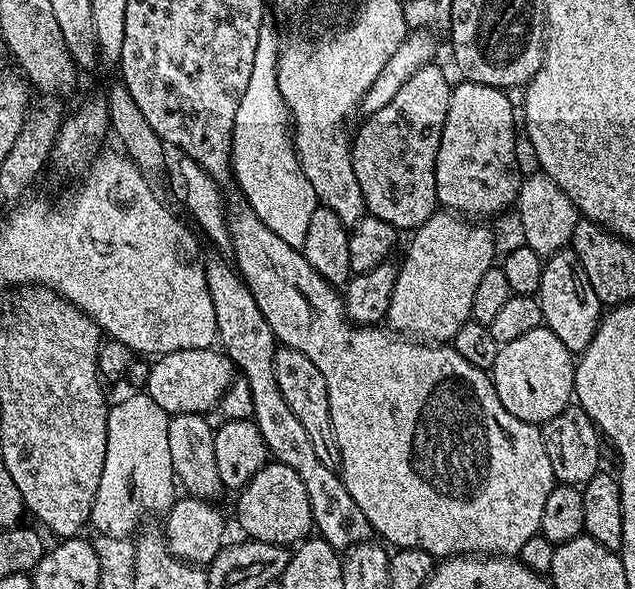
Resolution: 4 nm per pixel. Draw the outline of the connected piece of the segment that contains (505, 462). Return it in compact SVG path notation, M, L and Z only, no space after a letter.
M232 190L231 193L226 193L225 215L227 233L231 239L229 250L231 254L235 254L234 267L244 283L249 286L258 308L261 309L261 314L265 314L265 322L269 322L269 330L273 330L276 341L282 347L292 348L305 354L305 358L309 358L309 362L313 362L313 366L317 366L317 370L321 370L321 378L325 378L325 386L329 390L329 414L333 422L333 434L339 447L338 471L343 477L345 490L349 490L349 494L353 494L353 502L357 502L357 506L361 506L365 518L369 518L372 533L388 545L395 544L391 546L396 549L425 550L430 556L436 558L464 554L518 557L521 546L528 542L529 538L540 535L539 527L541 526L541 514L545 511L545 501L549 499L549 494L555 489L557 483L553 474L553 466L549 462L549 454L545 454L542 431L536 425L509 414L509 410L505 410L505 406L501 406L501 398L497 398L492 377L484 369L473 366L473 362L465 362L465 358L461 358L461 354L457 354L454 346L436 346L431 342L416 342L414 339L404 338L383 326L352 324L347 318L347 309L343 306L340 289L325 278L321 278L321 274L317 274L317 270L313 270L313 266L309 266L309 262L303 257L300 249L289 246L289 242L285 242L283 238L273 234L273 230L269 230L257 218L253 206L249 206L249 202L244 198L242 192Z

